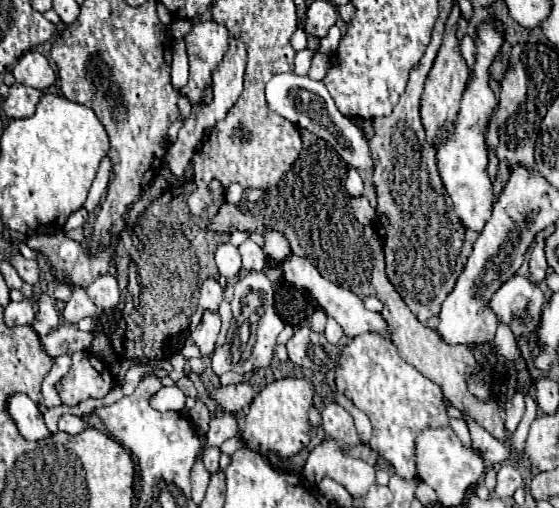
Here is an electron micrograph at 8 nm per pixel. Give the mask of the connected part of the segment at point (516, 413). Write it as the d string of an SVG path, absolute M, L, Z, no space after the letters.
M517 390L513 395L513 398L507 400L507 420L505 420L507 432L513 434L513 430L519 426L519 422L521 422L521 418L523 418L523 412L525 412L523 394Z

